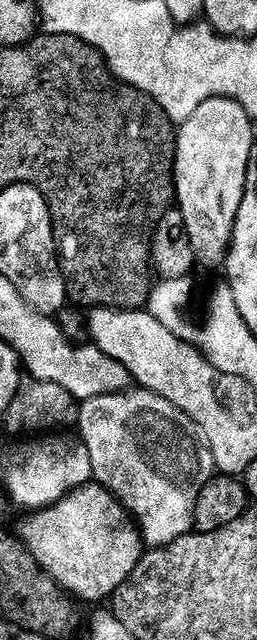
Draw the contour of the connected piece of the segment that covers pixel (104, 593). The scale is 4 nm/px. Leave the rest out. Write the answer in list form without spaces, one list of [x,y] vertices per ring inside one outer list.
[[[95,482],[86,483],[80,489],[66,494],[53,506],[43,507],[28,517],[30,518],[23,524],[20,531],[22,542],[32,552],[36,562],[65,590],[83,603],[111,599],[115,591],[135,570],[136,564],[144,553],[143,539],[135,521],[107,489]]]

